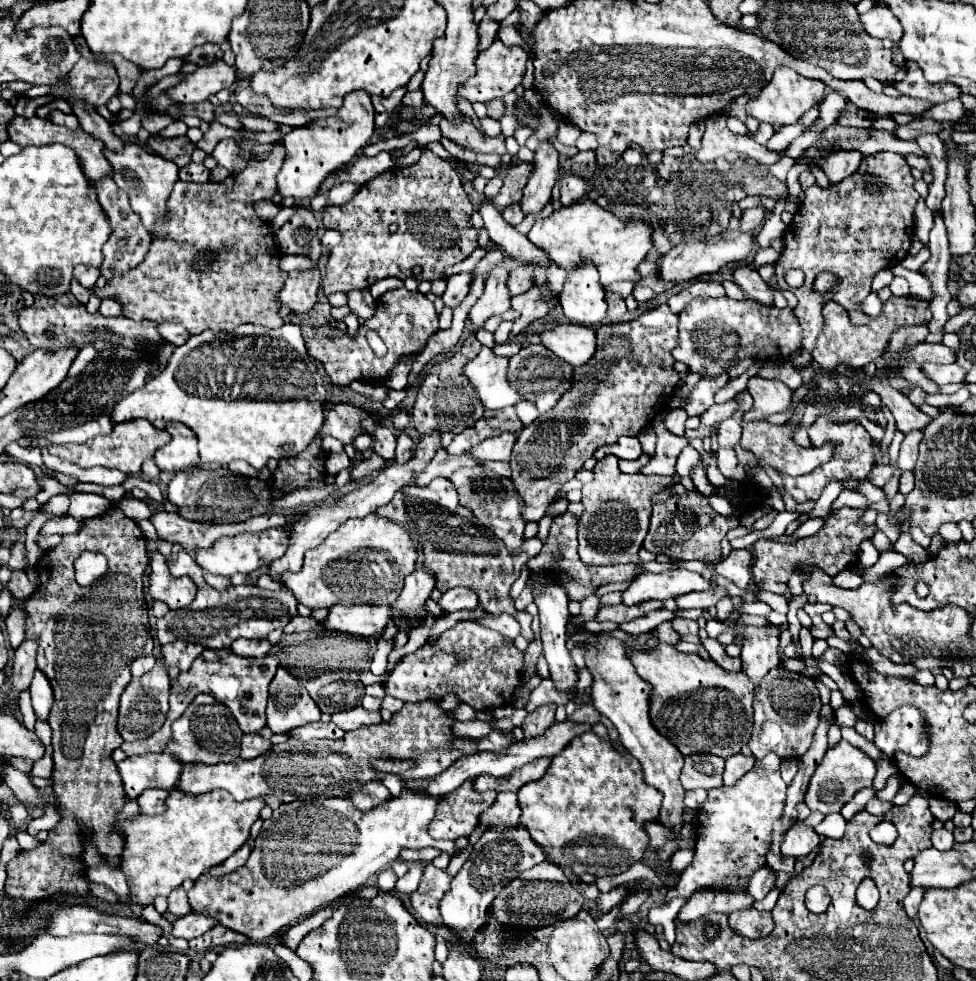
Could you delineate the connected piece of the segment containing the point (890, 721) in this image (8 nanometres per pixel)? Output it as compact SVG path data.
M899 707L875 723L875 745L889 757L899 751L913 751L913 757L929 753L929 723L921 709Z

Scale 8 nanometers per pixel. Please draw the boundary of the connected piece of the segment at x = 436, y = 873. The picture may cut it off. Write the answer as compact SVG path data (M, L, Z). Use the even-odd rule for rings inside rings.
M433 865L425 867L421 885L413 893L413 909L419 921L441 925L441 915L437 913L437 901L441 901L441 897L449 891L449 881L451 877L447 875L447 871L441 871Z

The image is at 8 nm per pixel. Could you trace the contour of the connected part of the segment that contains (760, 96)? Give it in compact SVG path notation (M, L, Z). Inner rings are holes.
M777 67L773 79L747 103L747 113L753 115L757 121L767 121L773 127L789 125L799 121L799 117L817 105L825 95L825 85L817 79L807 79L789 67Z

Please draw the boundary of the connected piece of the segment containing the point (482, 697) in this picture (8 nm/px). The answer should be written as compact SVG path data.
M461 621L453 629L445 631L435 645L425 645L415 653L403 657L403 661L395 667L395 671L387 679L387 695L393 695L405 703L421 703L427 699L443 699L447 693L455 693L463 703L473 709L495 709L511 703L517 685L521 683L521 673L525 669L525 651L519 651L513 639L503 637L497 631L491 631L479 623Z

